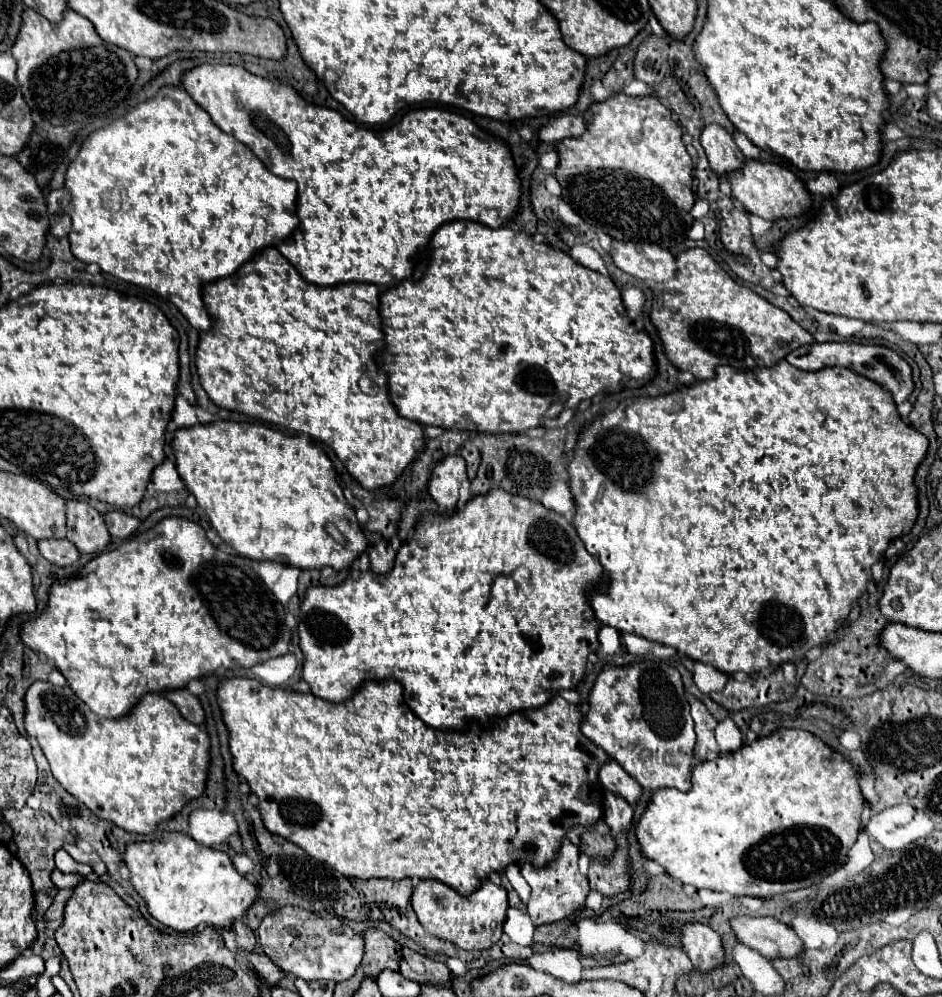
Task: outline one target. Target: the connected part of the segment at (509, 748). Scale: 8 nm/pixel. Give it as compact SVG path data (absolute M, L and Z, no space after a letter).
M231 678L223 680L217 690L217 700L223 710L223 720L229 728L229 748L233 754L233 768L241 780L251 786L251 792L259 796L259 812L267 830L273 834L287 838L289 842L301 846L309 856L317 858L319 862L329 864L337 872L361 880L371 878L387 878L387 880L403 880L403 878L433 878L439 880L461 896L473 894L483 880L491 874L503 872L511 864L531 864L543 868L551 864L563 844L563 838L571 826L595 826L603 814L603 786L599 784L599 768L611 760L611 756L587 740L581 732L583 712L561 698L559 694L553 696L545 706L515 712L507 718L499 718L493 728L483 730L479 726L469 728L467 732L443 732L427 726L421 718L415 718L411 708L403 702L403 688L399 682L365 682L353 698L347 702L327 702L313 694L301 694L295 690L271 688L261 684L259 680L249 678Z

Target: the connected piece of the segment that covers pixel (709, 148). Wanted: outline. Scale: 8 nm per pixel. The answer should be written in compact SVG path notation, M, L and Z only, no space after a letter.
M709 124L701 134L701 144L707 152L711 170L717 176L725 178L729 172L743 168L745 156L737 148L737 144L733 142L733 136L725 128L721 128L717 124Z

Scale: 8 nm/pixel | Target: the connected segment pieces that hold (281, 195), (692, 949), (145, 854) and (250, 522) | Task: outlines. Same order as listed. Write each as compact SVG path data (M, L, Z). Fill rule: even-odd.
M161 88L155 98L139 104L125 118L119 118L119 120L111 122L109 126L93 132L83 142L77 158L69 164L67 176L65 176L65 188L71 194L69 214L73 220L73 228L69 232L69 242L71 242L73 254L79 260L83 260L85 264L97 264L103 272L107 272L115 278L121 278L135 286L149 288L149 290L157 292L159 296L167 298L185 314L185 318L191 322L191 326L195 326L199 332L211 332L211 328L213 328L213 318L207 312L205 302L203 302L203 286L207 286L223 276L231 276L233 272L239 270L239 266L243 266L245 262L255 258L255 254L259 254L259 250L265 250L267 246L277 246L277 244L289 240L291 234L299 226L297 182L271 174L263 166L263 162L259 162L259 158L255 158L255 154L251 154L251 150L247 146L243 146L239 140L231 138L229 134L223 134L223 130L219 130L211 122L209 114L203 108L199 108L195 104L195 100L191 100L191 96L181 88Z
M687 924L683 928L683 950L693 966L701 972L711 972L723 964L725 948L721 936L705 924Z
M181 832L165 834L161 840L153 840L153 842L129 844L123 862L131 870L133 888L147 900L147 908L151 916L177 932L189 932L199 924L209 924L219 930L231 930L235 920L245 918L247 910L255 904L255 898L259 898L259 888L235 870L227 852L199 846L191 836Z
M211 422L181 428L173 438L177 472L187 488L197 498L197 504L207 512L211 526L219 536L249 560L287 562L301 570L321 570L325 566L341 572L353 566L353 560L367 552L369 542L357 522L353 506L347 502L339 486L337 472L325 450L305 434L287 434L261 424ZM327 524L334 524L345 536L347 544L331 540Z

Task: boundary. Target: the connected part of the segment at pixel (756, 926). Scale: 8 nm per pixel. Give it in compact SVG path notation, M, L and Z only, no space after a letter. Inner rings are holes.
M737 916L731 920L731 928L741 944L761 952L771 960L797 958L805 950L805 944L795 930L775 918Z

